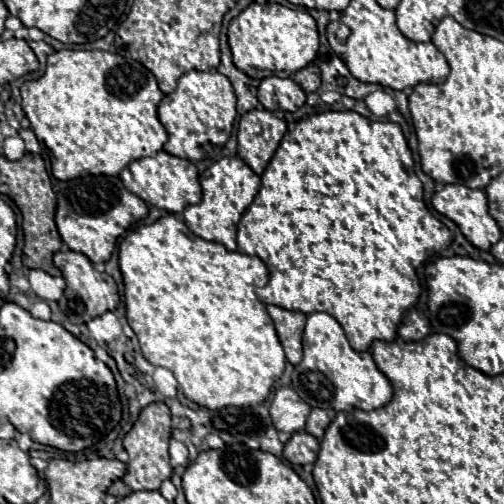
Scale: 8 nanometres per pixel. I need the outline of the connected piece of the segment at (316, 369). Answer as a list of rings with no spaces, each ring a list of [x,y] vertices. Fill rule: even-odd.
[[[325,312],[307,314],[303,332],[303,360],[295,366],[291,374],[293,390],[313,408],[333,408],[335,412],[351,412],[355,408],[375,410],[385,406],[393,388],[385,374],[375,366],[369,352],[357,352],[345,338],[339,322]]]

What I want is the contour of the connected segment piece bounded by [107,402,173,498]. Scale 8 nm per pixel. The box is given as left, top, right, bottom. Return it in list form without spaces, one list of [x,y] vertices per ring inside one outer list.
[[[153,402],[153,404],[145,406],[141,410],[137,422],[133,424],[133,428],[123,438],[123,448],[129,454],[127,472],[122,478],[125,484],[121,480],[115,480],[107,492],[113,494],[115,498],[123,498],[131,491],[159,490],[161,482],[171,478],[171,472],[173,472],[173,468],[169,464],[169,452],[167,452],[169,438],[171,438],[171,412],[169,412],[169,408],[163,402]]]

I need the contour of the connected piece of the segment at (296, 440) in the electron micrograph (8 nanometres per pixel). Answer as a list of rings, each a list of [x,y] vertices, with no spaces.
[[[295,432],[283,448],[283,458],[291,464],[313,464],[317,460],[319,440],[309,432]]]

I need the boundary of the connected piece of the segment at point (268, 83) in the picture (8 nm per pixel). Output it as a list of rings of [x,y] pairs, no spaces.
[[[263,78],[257,92],[259,102],[271,112],[295,112],[305,104],[305,92],[291,78]]]

